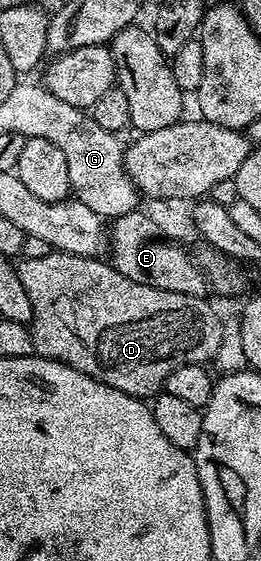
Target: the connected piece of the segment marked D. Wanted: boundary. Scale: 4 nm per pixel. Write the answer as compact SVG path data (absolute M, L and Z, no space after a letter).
M53 251L49 255L41 255L41 259L23 259L18 262L17 268L19 270L19 278L21 279L21 284L25 286L25 292L29 295L29 303L33 303L33 315L35 318L30 323L31 338L33 339L33 347L35 348L35 353L41 357L48 357L54 361L60 361L66 365L72 365L77 371L81 371L85 375L89 375L93 379L97 379L101 383L105 383L109 387L117 387L117 391L125 391L130 397L137 397L140 399L151 399L160 392L163 380L167 378L172 371L177 367L182 365L207 365L208 363L214 362L215 356L217 355L217 349L221 347L221 335L223 334L223 321L221 317L215 314L215 309L210 305L210 300L204 299L202 297L194 297L193 295L177 295L177 291L161 291L157 287L149 287L145 283L133 283L133 279L129 279L125 275L121 275L121 271L117 271L115 266L108 263L106 260L100 259L99 257L82 257L81 255L73 255L72 253L60 253L58 251Z

